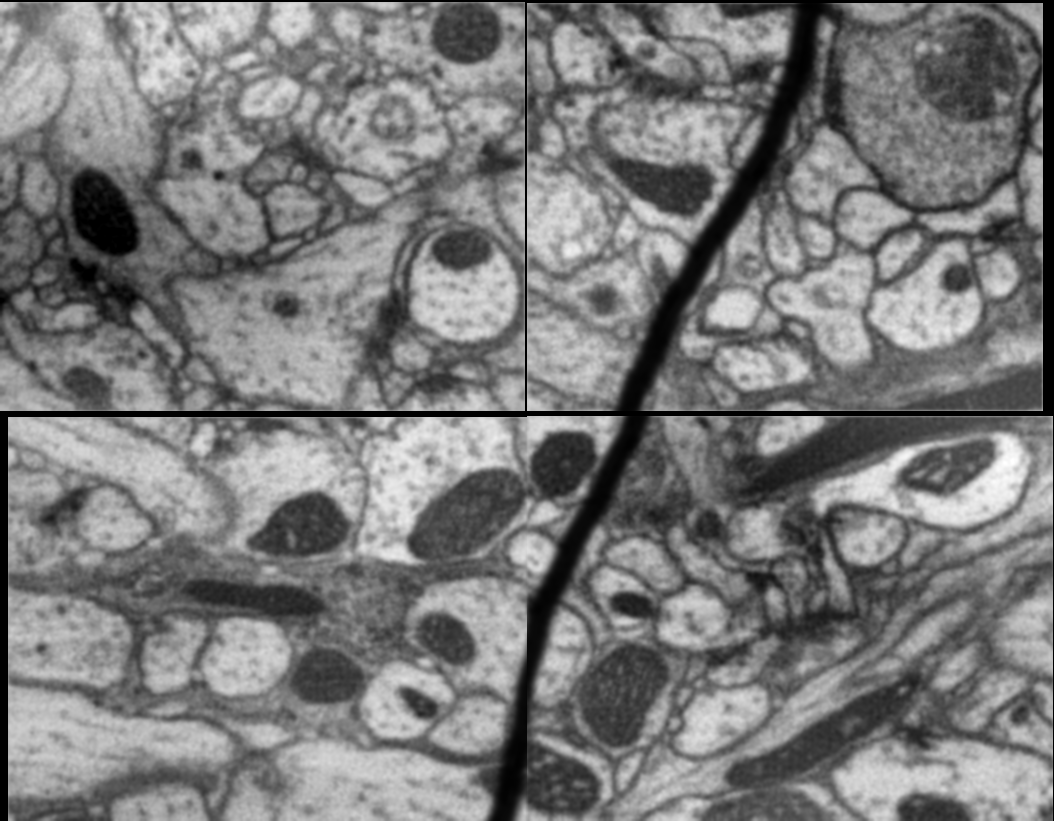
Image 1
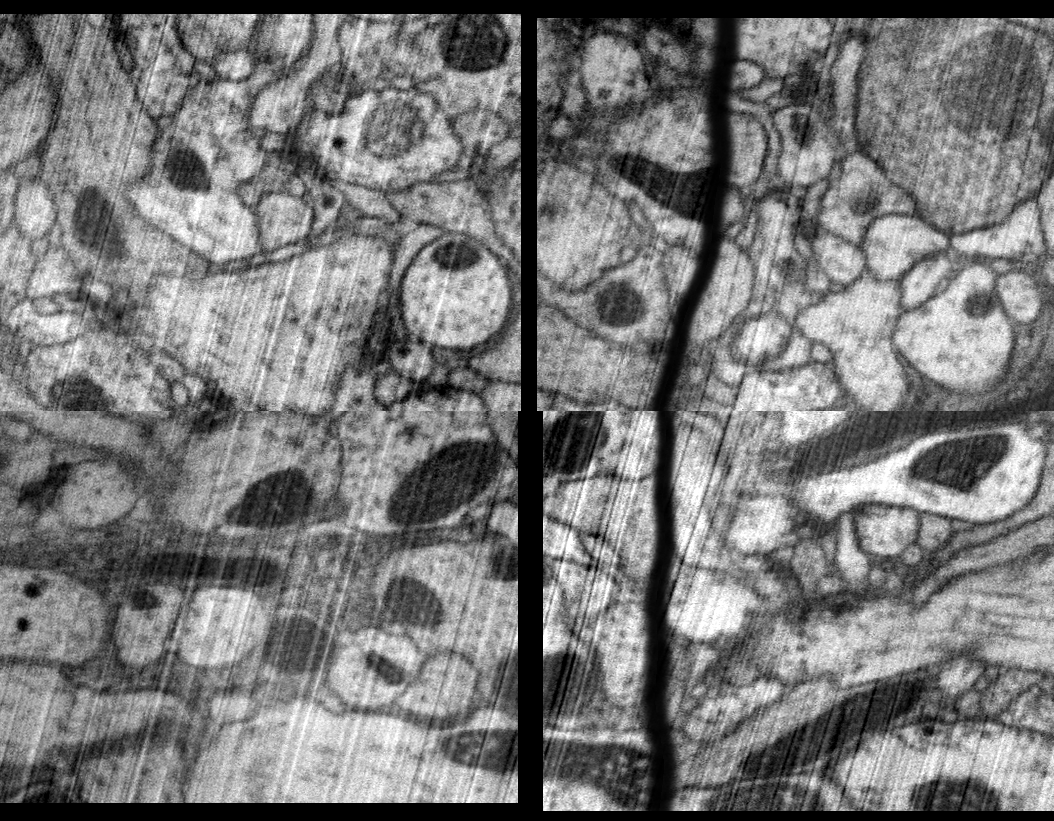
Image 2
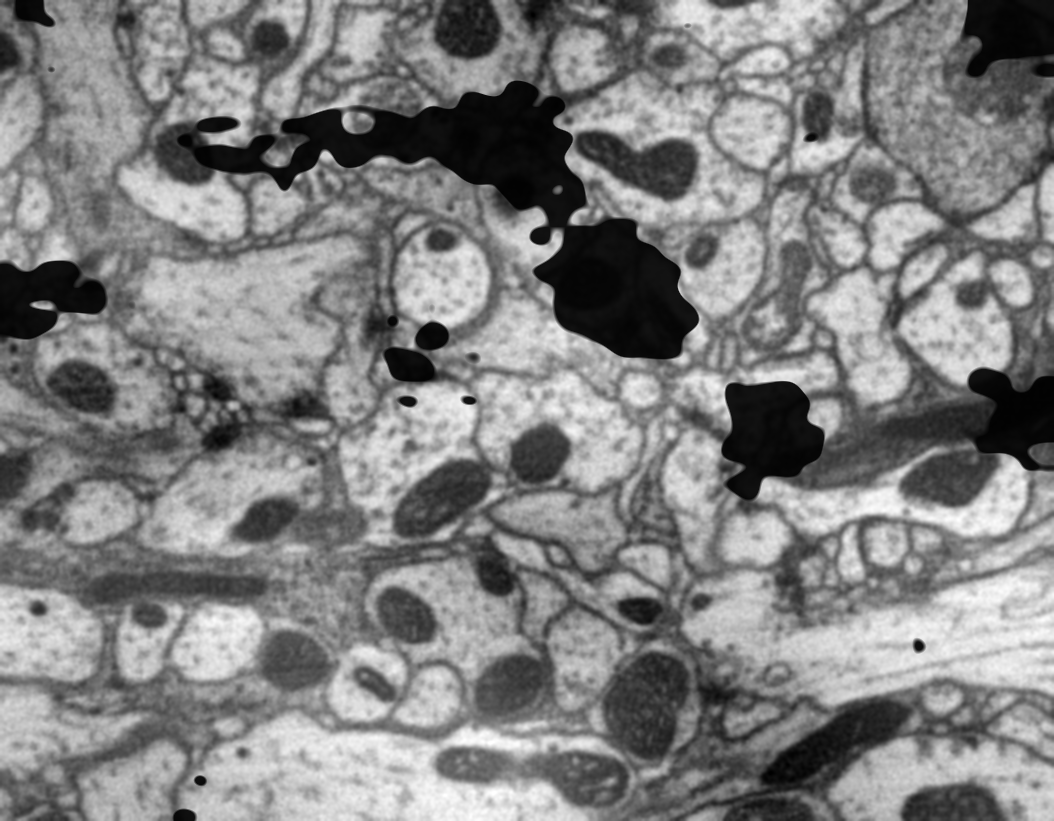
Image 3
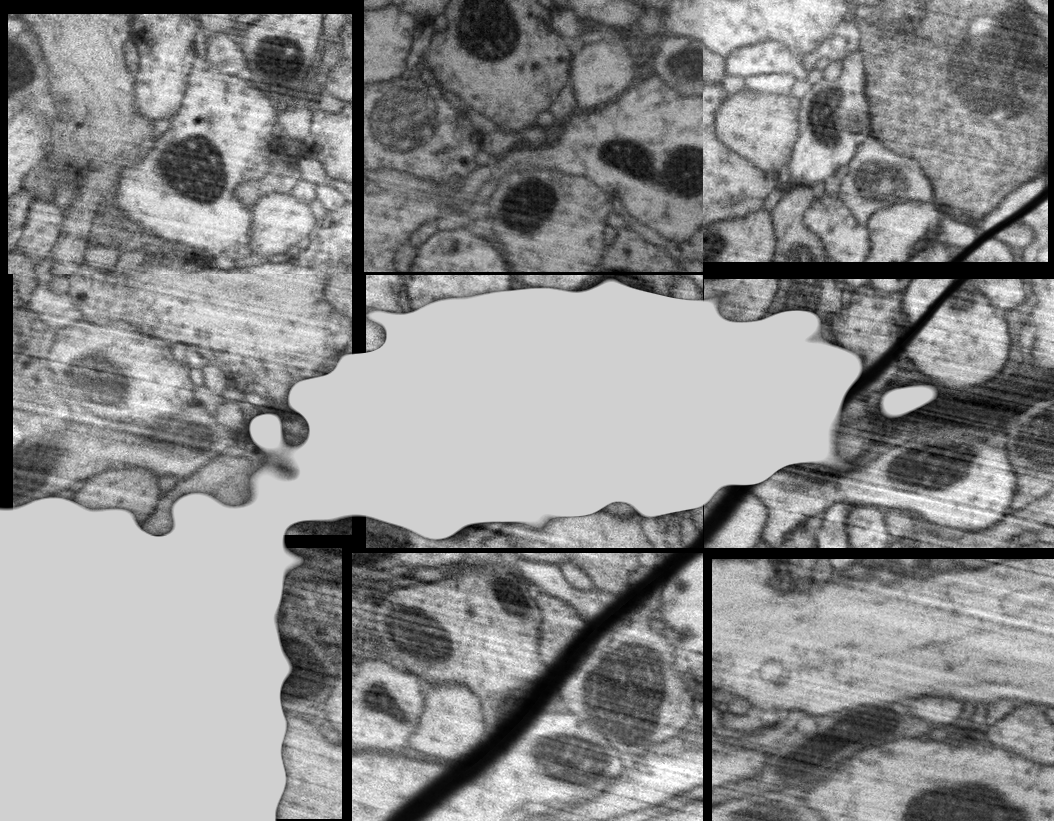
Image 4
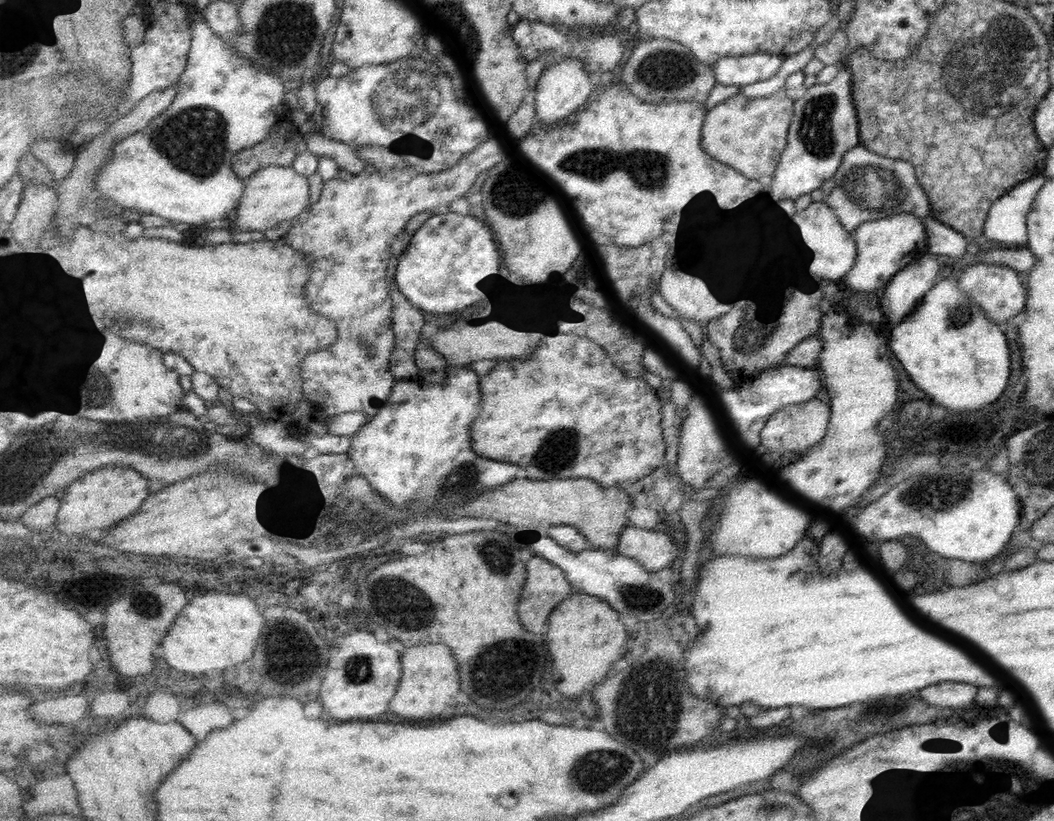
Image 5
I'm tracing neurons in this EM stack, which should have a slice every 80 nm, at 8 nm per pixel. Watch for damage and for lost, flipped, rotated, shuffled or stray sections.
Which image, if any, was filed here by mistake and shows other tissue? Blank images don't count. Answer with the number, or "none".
none

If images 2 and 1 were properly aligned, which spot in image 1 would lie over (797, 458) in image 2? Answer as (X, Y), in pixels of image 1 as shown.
(777, 467)

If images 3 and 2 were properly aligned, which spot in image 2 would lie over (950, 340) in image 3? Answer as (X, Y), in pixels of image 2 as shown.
(951, 357)

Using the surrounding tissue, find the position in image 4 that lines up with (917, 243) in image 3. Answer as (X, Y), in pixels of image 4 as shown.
(920, 239)

